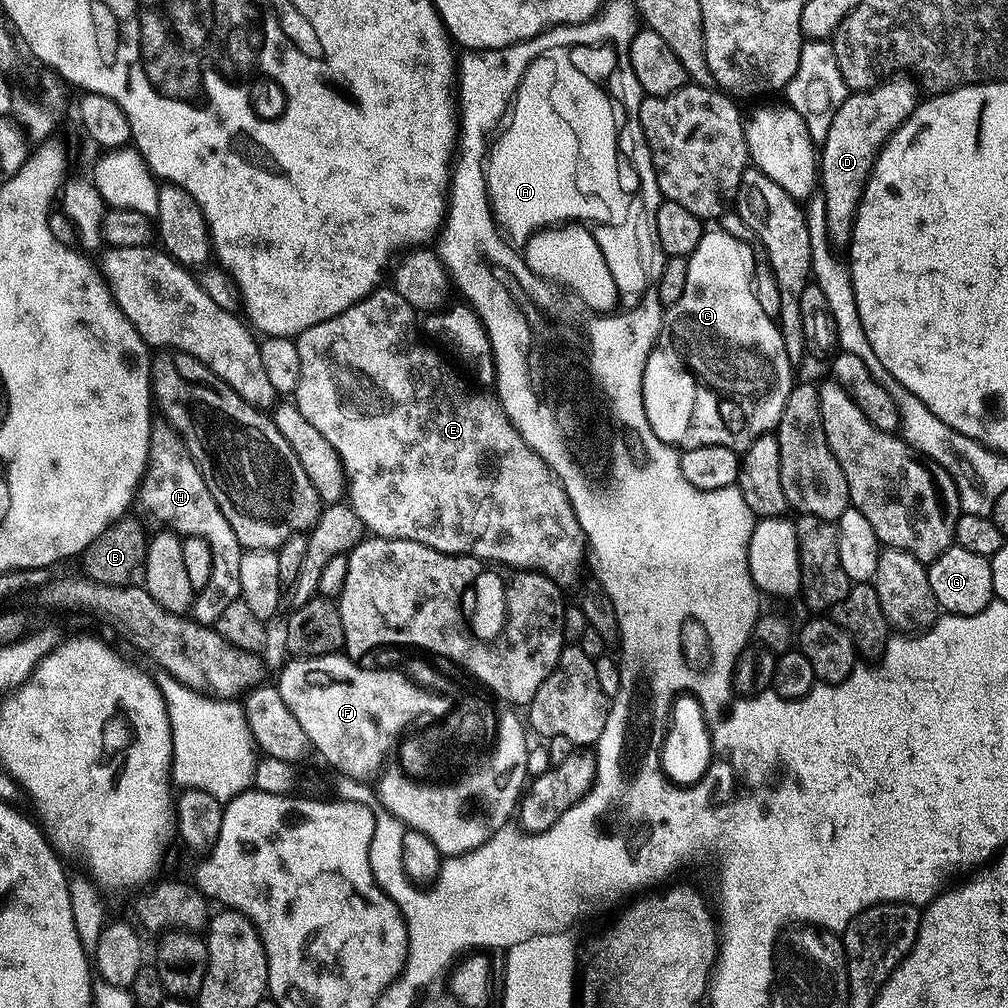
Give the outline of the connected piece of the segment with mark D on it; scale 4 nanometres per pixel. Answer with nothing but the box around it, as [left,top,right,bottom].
[818,78,918,249]

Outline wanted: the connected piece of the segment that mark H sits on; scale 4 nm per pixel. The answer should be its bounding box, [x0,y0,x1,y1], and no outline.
[134,423,242,625]

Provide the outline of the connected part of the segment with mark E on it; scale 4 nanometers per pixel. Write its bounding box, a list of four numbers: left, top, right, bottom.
[294,286,590,590]

